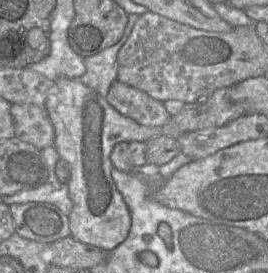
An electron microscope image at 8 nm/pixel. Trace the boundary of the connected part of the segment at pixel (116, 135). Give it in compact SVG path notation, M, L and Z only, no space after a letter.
M59 78L47 93L45 109L55 131L54 146L71 171L69 196L73 209L68 215L71 236L85 244L110 252L129 235L130 210L112 177L111 153L117 143L147 142L161 135L161 128L140 125L121 115L79 79Z

